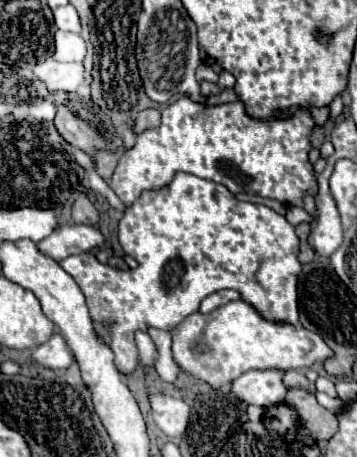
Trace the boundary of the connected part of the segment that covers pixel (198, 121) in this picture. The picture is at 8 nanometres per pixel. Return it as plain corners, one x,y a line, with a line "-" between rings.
181,97
175,103
161,109
161,125
157,129
149,129
137,135
137,143
133,149
125,151
119,159
119,165
113,173
109,187
119,195
119,199
129,207
143,191
163,189
167,187
177,171
197,175
201,179
209,179
215,183
225,185
231,193
245,193
247,189
269,199
277,199
283,205
291,207
303,205
303,195
313,193
317,195
317,183
313,175
313,165
309,163
307,155
311,149
309,135
313,131
313,119
307,111
297,111
289,119
273,119
273,121
255,121
245,115
243,103
225,103
207,107
203,103
195,103
189,97

